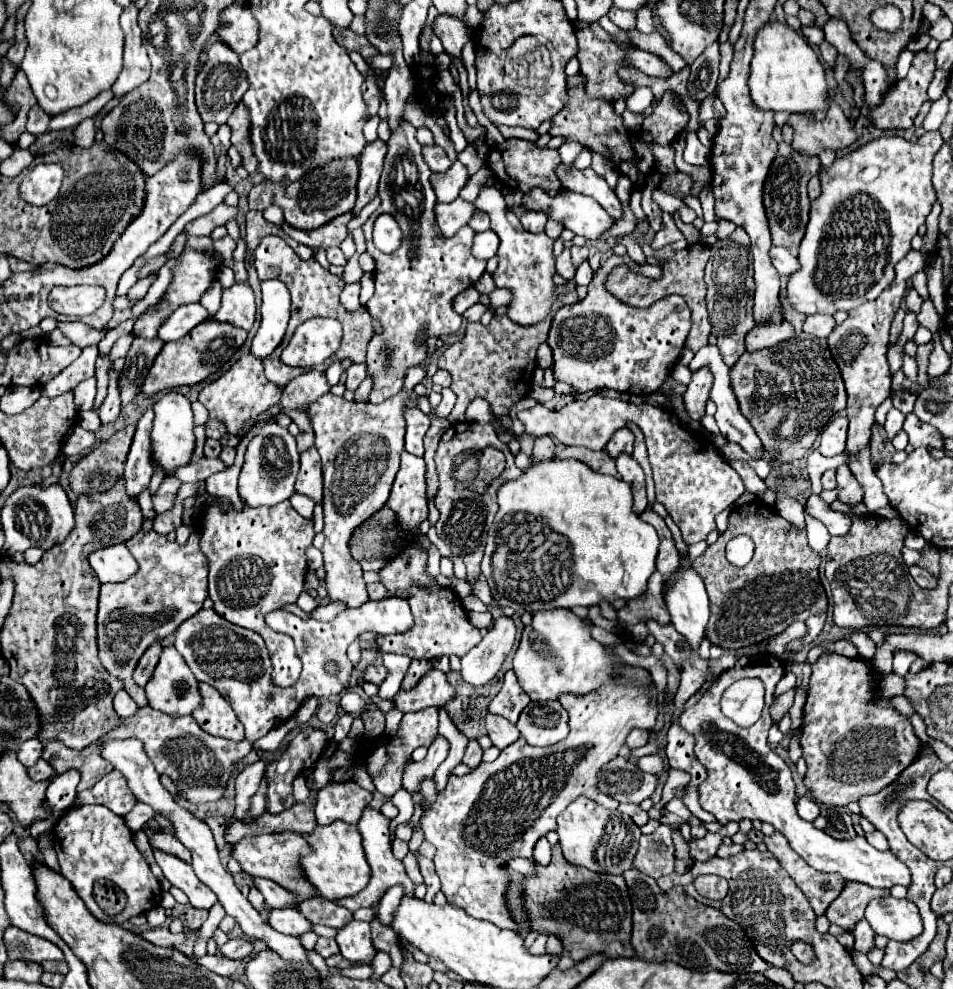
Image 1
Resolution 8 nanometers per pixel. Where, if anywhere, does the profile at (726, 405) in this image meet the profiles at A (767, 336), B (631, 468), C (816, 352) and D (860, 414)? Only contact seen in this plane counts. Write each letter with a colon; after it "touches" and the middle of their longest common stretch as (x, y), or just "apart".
A: apart
B: apart
C: touches (742, 411)
D: apart

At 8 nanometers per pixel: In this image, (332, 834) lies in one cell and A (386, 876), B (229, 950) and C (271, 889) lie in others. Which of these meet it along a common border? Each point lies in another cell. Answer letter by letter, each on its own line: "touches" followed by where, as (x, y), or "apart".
A: touches (366, 862)
B: apart
C: apart

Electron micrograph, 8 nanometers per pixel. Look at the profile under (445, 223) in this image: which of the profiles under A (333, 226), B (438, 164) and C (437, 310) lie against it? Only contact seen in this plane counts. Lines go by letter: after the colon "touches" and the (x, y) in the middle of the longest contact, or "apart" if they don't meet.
A: apart
B: apart
C: touches (439, 226)

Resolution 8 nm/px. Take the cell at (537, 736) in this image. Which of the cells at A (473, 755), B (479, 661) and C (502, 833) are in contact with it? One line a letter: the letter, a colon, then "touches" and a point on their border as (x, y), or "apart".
A: apart
B: apart
C: touches (555, 742)

